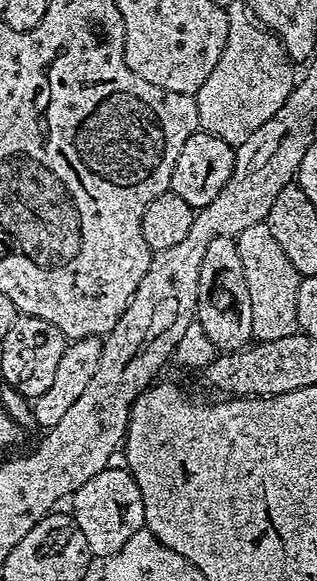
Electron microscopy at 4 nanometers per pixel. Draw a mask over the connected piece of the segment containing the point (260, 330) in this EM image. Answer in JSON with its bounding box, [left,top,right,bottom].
[235,223,300,341]

